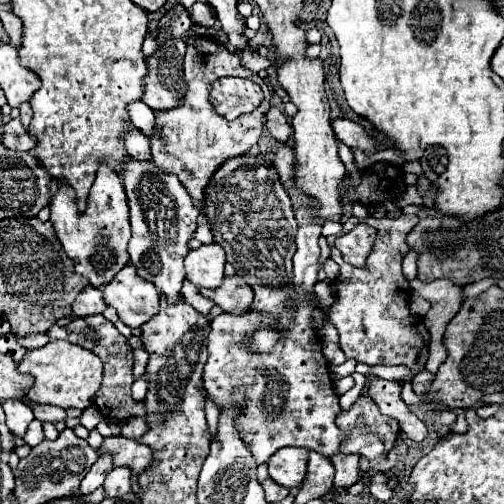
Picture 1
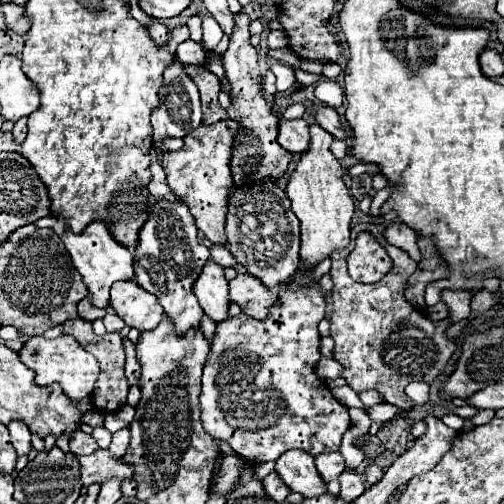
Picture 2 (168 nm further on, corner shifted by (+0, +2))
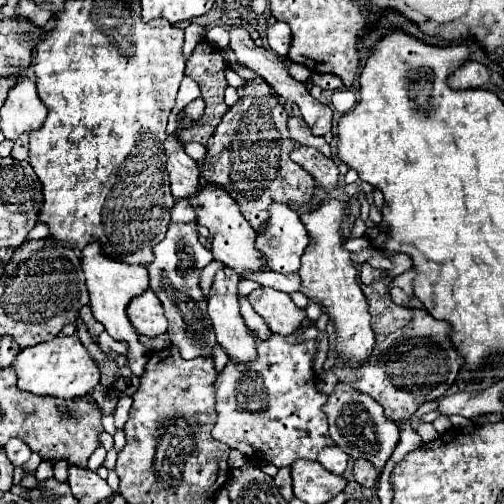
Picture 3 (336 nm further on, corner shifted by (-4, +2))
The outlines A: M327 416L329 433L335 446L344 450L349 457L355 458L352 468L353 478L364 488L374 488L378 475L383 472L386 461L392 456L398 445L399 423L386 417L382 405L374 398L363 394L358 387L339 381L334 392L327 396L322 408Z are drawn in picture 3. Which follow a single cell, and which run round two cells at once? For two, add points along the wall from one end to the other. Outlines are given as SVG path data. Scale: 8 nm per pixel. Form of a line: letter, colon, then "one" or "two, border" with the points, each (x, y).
A: two, border (355, 458), (364, 457), (373, 466), (377, 475)

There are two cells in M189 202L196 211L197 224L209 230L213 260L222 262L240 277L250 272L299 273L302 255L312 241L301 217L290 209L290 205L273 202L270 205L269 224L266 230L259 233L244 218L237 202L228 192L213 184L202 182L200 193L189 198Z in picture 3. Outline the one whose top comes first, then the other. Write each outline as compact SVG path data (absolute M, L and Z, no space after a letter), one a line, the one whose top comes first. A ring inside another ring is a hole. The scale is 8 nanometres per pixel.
M202 182L200 193L189 198L189 202L196 211L197 224L206 226L209 230L213 260L222 262L240 277L245 277L246 273L250 272L269 271L264 254L259 252L255 245L259 232L244 218L237 202L228 195L228 192L213 184Z
M273 202L270 205L268 223L266 230L258 233L255 245L258 251L264 254L269 271L282 274L299 273L302 255L312 242L301 217L290 209L290 205Z

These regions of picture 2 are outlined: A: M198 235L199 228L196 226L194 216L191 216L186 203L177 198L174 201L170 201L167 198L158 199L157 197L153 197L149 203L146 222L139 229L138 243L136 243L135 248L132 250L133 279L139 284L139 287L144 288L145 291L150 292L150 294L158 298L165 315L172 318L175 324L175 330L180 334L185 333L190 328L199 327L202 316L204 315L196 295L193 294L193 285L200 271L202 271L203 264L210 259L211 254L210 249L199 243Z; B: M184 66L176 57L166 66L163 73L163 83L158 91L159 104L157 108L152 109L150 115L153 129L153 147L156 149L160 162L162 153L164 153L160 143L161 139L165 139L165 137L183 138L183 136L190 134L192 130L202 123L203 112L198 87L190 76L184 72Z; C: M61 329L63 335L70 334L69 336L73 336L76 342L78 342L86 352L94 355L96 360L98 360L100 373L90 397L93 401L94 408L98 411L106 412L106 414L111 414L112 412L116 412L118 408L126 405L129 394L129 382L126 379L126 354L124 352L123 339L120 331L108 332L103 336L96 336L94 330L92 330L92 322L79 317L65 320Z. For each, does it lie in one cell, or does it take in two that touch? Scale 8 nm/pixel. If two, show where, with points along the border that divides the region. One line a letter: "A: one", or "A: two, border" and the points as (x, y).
A: one
B: one
C: one

